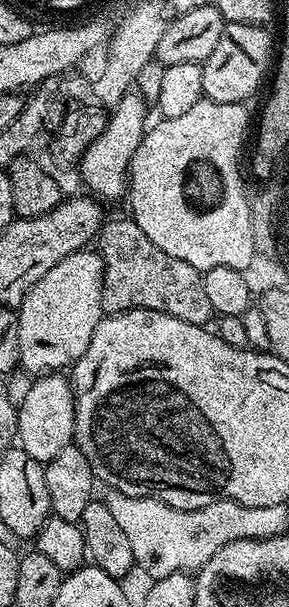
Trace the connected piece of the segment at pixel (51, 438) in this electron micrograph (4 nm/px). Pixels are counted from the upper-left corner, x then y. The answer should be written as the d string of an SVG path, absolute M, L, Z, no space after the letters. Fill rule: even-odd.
M40 374L28 388L28 393L19 398L16 409L16 437L18 446L30 458L34 458L39 464L48 464L63 448L69 447L73 443L76 434L76 398L72 390L71 379L64 374Z

